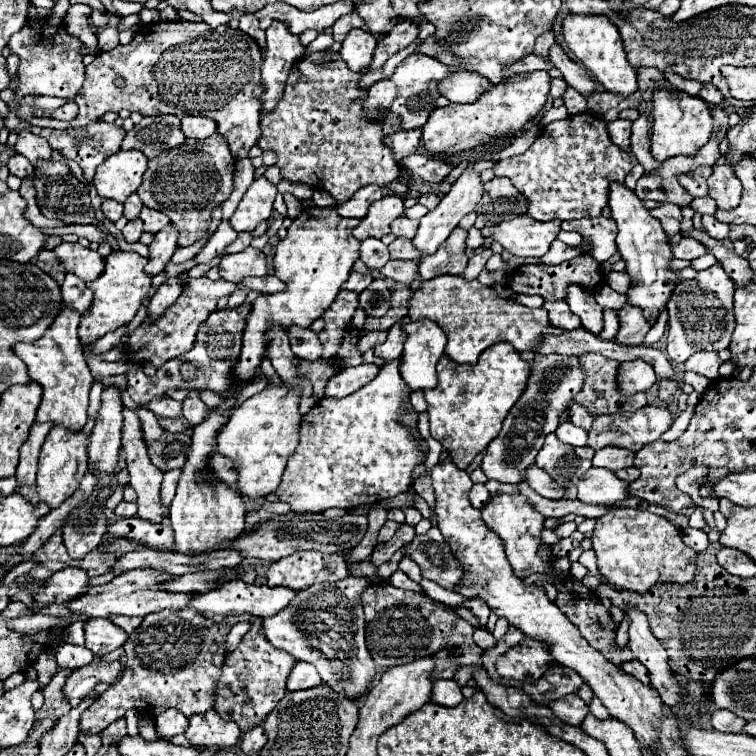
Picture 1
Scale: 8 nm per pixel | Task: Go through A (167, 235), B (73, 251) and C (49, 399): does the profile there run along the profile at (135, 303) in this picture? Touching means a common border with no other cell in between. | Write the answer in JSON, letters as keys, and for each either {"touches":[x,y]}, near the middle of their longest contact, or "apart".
{"A":{"touches":[145,270]},"B":{"touches":[101,271]},"C":{"touches":[78,332]}}

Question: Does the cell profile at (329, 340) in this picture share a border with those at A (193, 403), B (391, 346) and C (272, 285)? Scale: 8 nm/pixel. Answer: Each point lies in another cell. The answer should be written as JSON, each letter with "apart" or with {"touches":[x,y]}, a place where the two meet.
{"A":"apart","B":"apart","C":"apart"}

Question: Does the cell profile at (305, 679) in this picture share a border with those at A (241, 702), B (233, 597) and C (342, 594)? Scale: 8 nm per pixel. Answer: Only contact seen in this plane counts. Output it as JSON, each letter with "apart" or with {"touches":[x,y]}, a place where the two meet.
{"A":{"touches":[288,674]},"B":"apart","C":{"touches":[313,666]}}

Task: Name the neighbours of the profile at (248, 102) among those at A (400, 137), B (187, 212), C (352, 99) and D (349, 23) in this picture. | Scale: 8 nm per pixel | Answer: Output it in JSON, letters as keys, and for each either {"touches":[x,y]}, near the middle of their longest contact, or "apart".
{"A":"apart","B":{"touches":[228,144]},"C":{"touches":[261,128]},"D":"apart"}

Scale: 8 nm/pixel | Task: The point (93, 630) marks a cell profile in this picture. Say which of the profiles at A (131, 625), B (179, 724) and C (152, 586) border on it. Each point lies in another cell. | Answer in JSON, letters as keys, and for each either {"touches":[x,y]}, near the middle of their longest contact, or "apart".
{"A":{"touches":[119,626]},"B":"apart","C":{"touches":[98,617]}}

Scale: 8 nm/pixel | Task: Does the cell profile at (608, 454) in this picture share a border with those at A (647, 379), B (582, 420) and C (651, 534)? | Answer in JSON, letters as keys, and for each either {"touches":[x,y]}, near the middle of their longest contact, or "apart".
{"A":"apart","B":"apart","C":"apart"}

